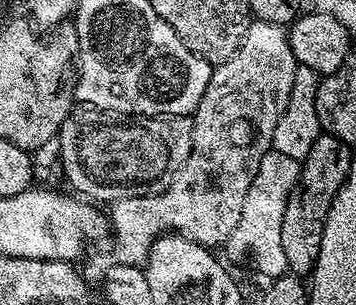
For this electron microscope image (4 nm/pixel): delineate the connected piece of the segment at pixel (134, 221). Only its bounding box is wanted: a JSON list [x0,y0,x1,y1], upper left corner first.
[84,21,298,283]

